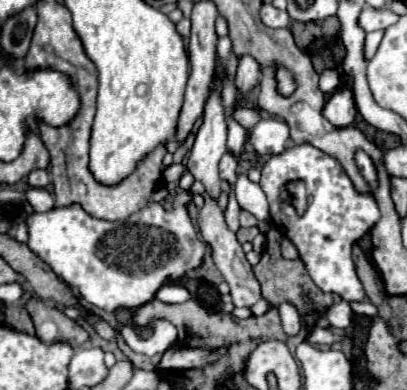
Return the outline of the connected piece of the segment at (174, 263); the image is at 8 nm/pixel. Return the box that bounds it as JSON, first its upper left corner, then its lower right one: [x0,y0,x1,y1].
[27,199,207,313]

